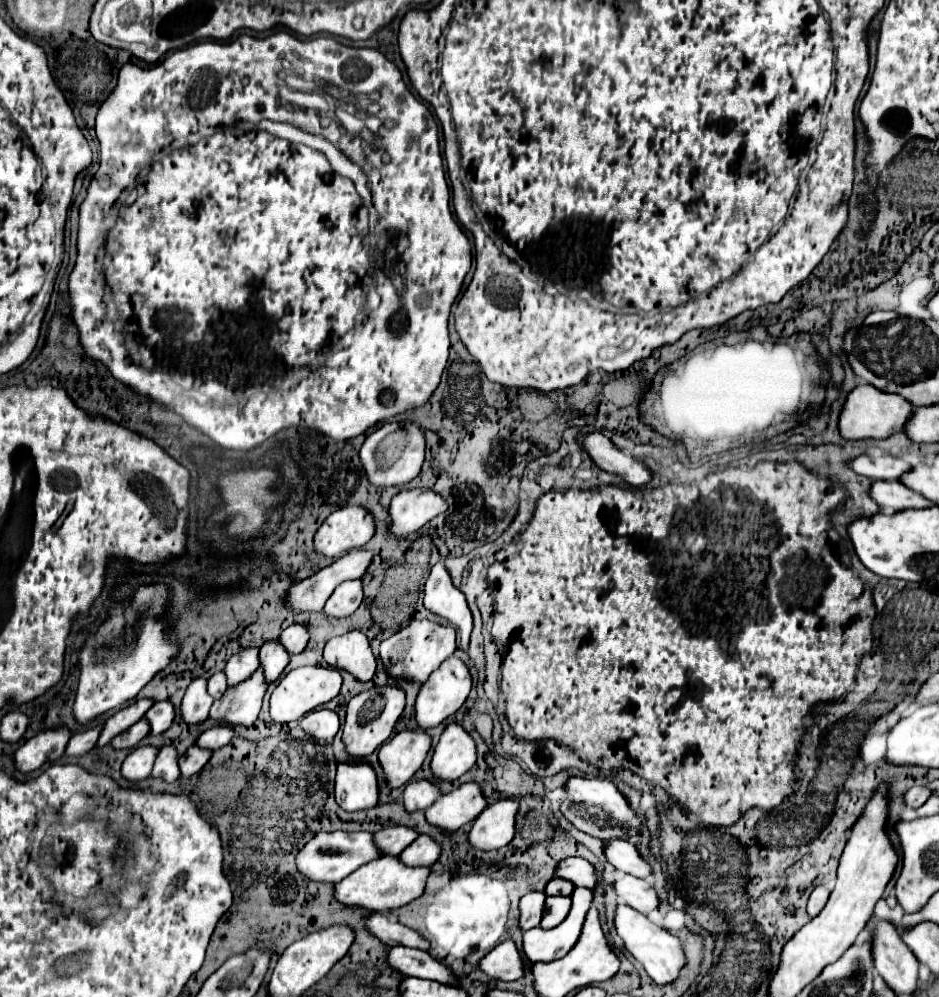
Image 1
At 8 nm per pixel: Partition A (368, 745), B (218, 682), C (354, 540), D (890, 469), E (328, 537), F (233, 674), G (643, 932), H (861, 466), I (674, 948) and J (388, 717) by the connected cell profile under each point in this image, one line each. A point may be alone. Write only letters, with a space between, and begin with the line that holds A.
A J
B
C E
D H
F
G I

